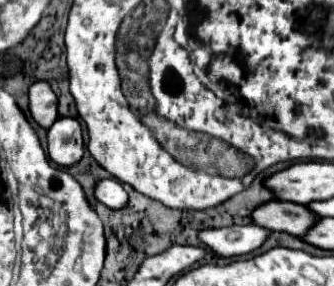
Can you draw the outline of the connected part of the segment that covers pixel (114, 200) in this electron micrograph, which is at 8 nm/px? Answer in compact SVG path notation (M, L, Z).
M103 179L97 183L95 187L95 197L107 205L109 209L121 209L125 207L129 195L127 191L123 189L123 185L117 181L117 179Z

